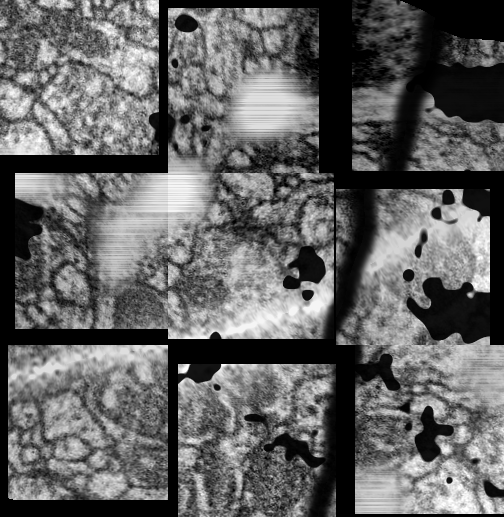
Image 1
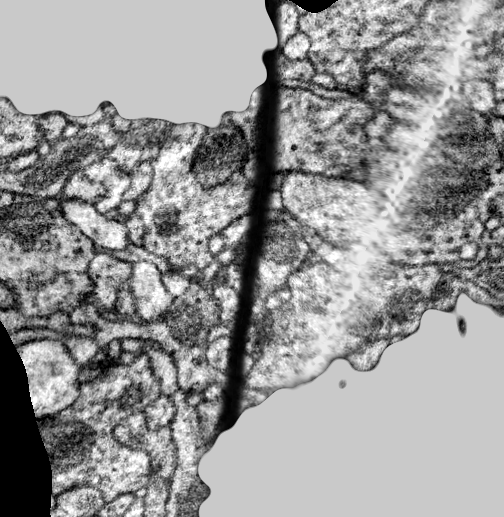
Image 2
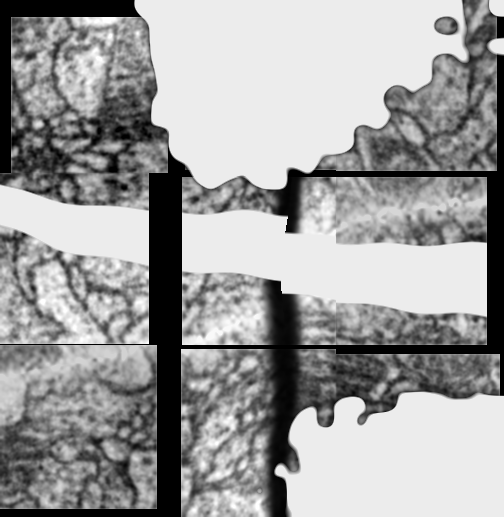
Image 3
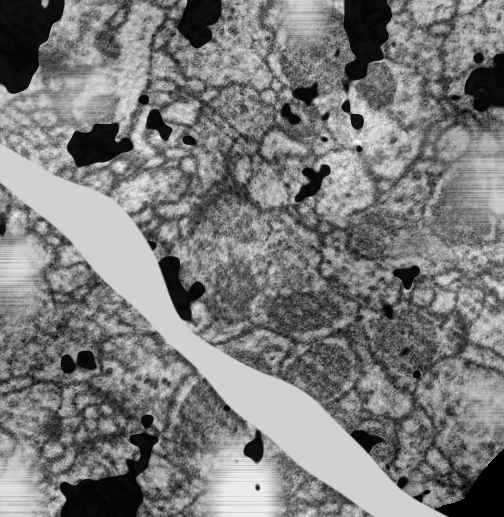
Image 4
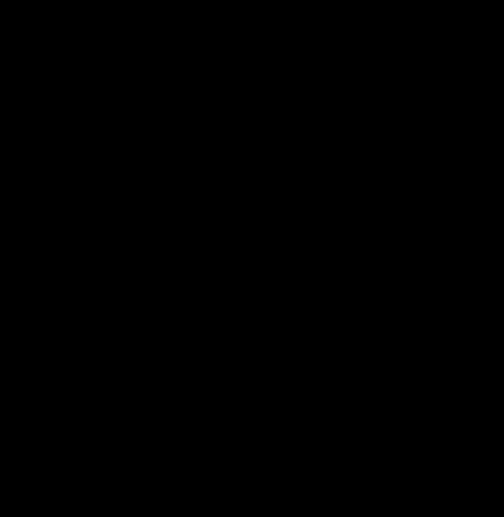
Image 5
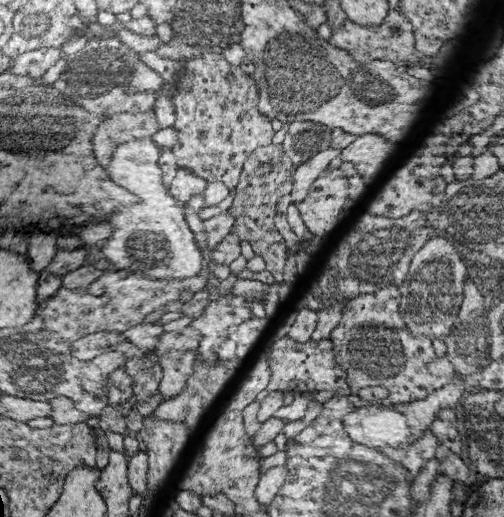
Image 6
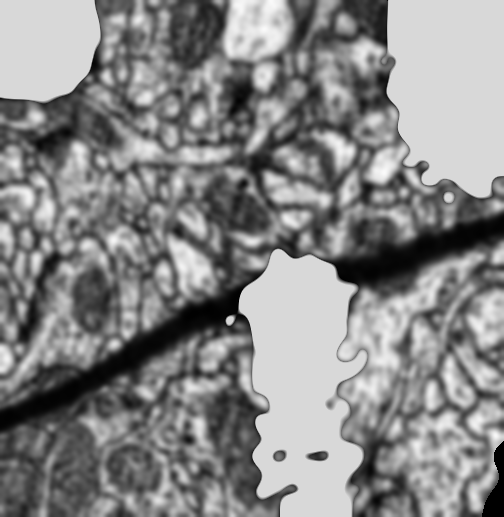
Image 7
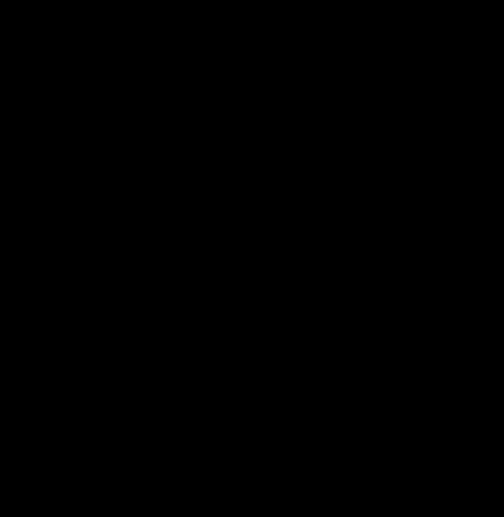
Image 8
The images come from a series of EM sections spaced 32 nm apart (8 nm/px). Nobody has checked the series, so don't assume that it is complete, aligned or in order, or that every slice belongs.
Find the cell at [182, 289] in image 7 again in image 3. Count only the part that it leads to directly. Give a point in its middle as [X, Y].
[222, 422]

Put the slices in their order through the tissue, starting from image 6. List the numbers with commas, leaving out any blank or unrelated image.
6, 3, 4, 1, 2, 7

